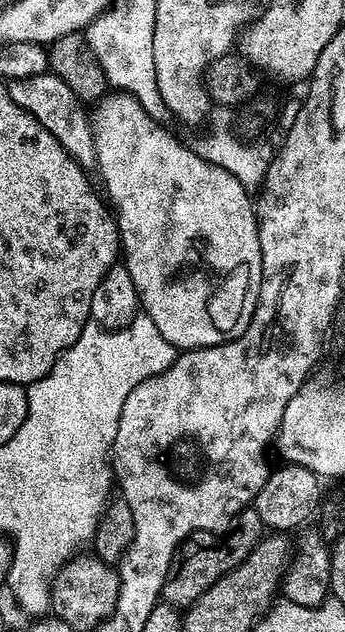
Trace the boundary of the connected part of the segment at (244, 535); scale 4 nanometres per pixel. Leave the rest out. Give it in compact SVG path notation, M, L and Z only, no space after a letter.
M245 512L236 518L237 526L234 527L233 534L229 537L229 545L201 545L198 549L192 549L189 543L177 545L170 563L169 574L161 589L160 600L164 604L181 611L188 610L189 606L194 605L224 573L228 573L234 565L237 565L253 550L263 526L256 513Z

